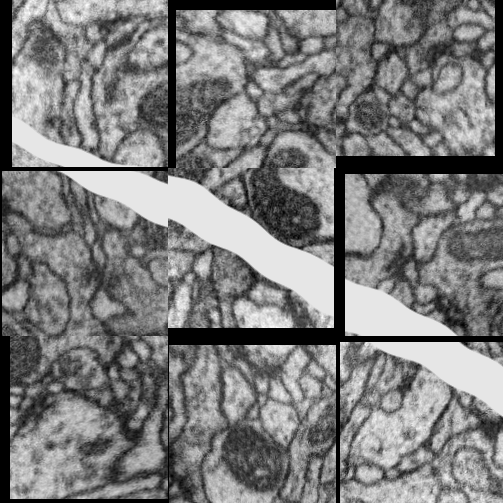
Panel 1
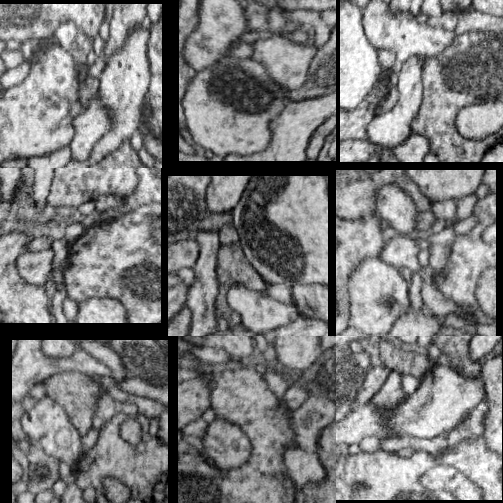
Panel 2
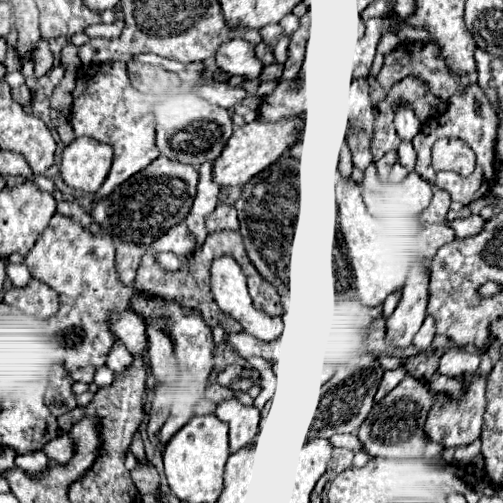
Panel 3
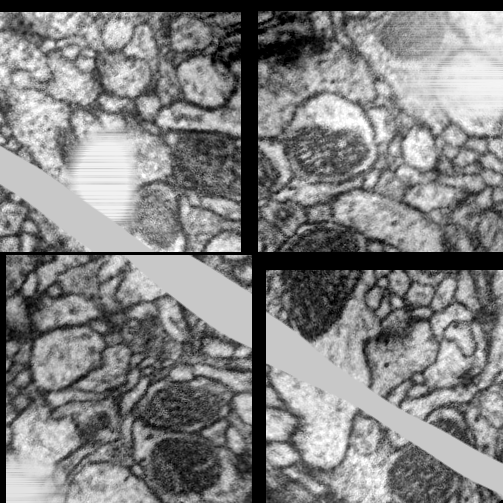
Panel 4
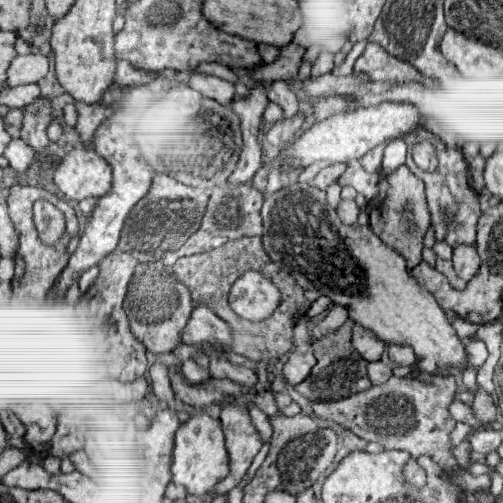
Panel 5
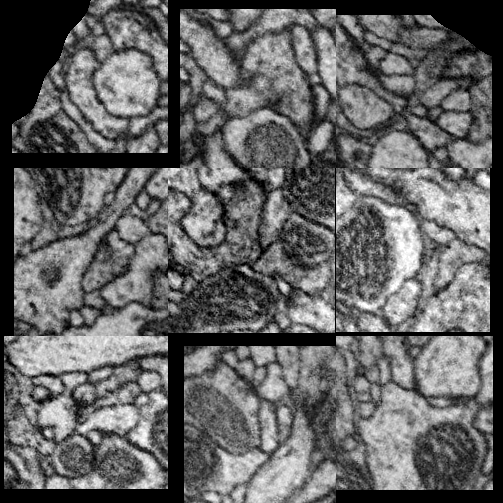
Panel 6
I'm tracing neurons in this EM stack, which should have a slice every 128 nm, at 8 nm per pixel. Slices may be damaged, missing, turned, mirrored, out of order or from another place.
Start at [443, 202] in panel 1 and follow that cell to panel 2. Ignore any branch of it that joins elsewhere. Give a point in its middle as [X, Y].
[400, 31]

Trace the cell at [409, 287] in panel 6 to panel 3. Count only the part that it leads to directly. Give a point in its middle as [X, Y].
[218, 92]

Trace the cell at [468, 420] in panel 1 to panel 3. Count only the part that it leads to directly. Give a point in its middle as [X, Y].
[467, 456]

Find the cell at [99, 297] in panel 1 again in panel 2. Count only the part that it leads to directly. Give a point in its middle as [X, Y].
[304, 467]

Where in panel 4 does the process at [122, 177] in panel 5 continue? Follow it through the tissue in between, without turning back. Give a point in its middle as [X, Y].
[290, 75]

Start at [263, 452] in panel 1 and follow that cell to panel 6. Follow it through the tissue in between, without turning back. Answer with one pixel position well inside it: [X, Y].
[124, 83]

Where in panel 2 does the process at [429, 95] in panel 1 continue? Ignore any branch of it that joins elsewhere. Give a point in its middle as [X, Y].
[140, 467]

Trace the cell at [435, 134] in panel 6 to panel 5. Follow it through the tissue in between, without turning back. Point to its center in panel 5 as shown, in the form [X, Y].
[38, 114]

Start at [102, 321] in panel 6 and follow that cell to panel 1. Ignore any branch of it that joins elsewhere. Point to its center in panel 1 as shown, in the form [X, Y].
[302, 188]

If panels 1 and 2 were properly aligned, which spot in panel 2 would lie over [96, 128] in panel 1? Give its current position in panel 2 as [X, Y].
[68, 282]

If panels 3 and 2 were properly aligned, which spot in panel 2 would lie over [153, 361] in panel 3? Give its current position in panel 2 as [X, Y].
[145, 27]

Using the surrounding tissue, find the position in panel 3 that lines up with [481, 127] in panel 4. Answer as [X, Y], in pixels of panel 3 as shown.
[279, 6]

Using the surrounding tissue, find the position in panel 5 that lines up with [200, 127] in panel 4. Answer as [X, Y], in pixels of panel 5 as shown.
[126, 208]

